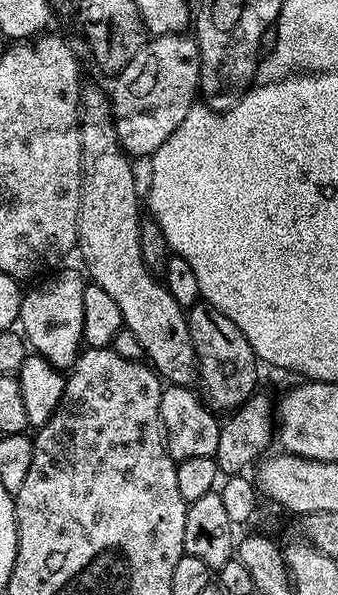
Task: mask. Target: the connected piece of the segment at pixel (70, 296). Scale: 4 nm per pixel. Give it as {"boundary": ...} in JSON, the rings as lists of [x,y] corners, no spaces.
{"boundary":[[[68,268],[45,277],[36,288],[23,295],[19,327],[29,347],[54,367],[71,367],[79,355],[83,338],[83,306],[86,285],[83,273]]]}

